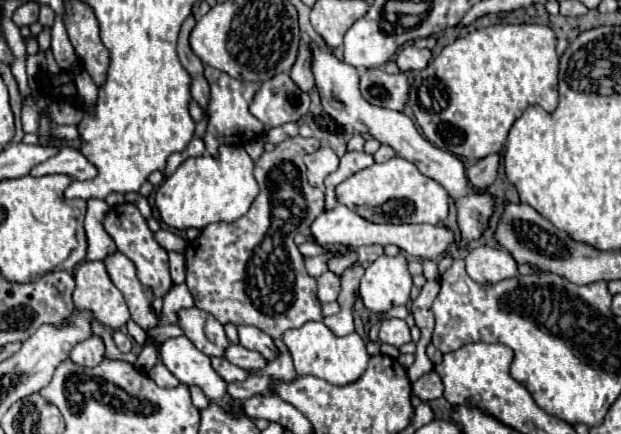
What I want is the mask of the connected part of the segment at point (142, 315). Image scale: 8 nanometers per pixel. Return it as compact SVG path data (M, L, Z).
M114 251L110 255L106 255L102 259L102 263L106 265L108 277L112 279L112 283L122 291L132 321L136 325L140 325L144 331L152 329L158 325L156 315L150 311L150 303L154 299L152 291L140 283L136 271L134 271L134 263L130 263L130 259L126 259L126 255L122 255L120 251Z

